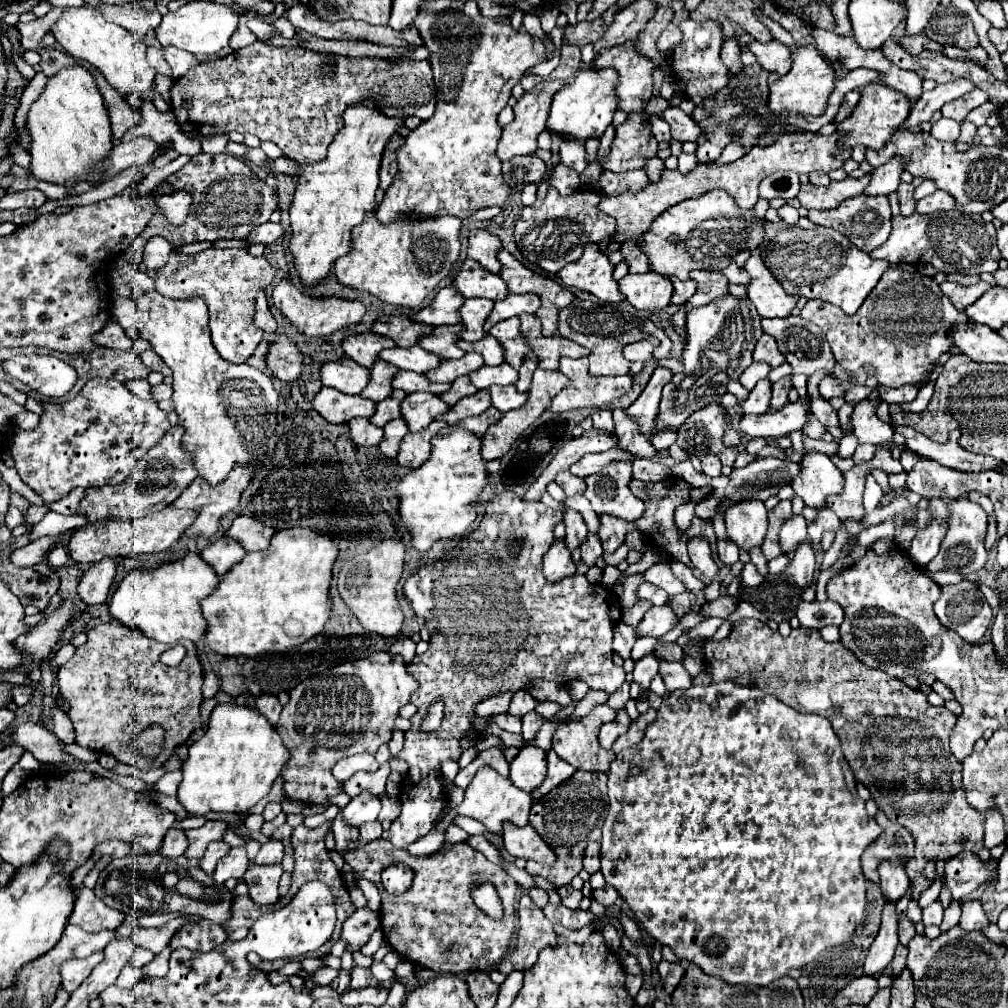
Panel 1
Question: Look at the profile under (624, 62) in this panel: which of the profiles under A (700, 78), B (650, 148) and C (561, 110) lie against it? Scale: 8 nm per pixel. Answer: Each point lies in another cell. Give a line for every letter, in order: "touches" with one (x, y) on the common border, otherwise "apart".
A: apart
B: touches (636, 112)
C: touches (614, 85)

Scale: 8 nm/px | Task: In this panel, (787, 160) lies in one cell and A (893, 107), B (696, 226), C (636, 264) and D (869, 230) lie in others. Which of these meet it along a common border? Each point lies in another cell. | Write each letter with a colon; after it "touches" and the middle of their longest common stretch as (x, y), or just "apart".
A: touches (839, 145)
B: touches (694, 197)
C: touches (630, 239)
D: apart

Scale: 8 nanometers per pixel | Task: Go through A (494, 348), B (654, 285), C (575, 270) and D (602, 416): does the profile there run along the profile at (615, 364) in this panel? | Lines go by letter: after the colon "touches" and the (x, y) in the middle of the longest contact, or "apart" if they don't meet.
A: apart
B: touches (637, 308)
C: touches (610, 302)
D: apart

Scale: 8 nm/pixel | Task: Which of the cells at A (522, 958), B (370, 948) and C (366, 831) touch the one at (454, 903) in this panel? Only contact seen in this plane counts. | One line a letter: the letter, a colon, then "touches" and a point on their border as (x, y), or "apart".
A: touches (516, 921)
B: touches (382, 933)
C: touches (364, 844)

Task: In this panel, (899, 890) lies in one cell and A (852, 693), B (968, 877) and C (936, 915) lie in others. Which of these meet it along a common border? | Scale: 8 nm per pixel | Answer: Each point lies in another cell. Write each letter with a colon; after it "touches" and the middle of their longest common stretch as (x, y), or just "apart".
A: touches (907, 877)
B: apart
C: apart

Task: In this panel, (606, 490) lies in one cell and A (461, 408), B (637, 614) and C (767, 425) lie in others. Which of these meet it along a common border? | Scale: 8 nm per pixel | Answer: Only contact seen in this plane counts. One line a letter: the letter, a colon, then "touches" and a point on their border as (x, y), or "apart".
A: apart
B: apart
C: apart

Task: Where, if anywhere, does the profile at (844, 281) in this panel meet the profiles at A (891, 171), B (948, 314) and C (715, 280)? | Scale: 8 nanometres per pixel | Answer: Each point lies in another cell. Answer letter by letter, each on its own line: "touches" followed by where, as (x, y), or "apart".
A: apart
B: touches (858, 307)
C: apart

